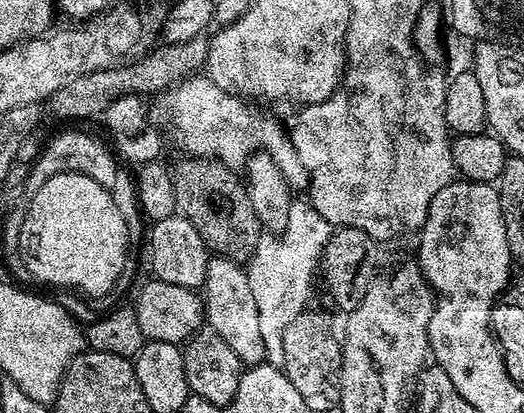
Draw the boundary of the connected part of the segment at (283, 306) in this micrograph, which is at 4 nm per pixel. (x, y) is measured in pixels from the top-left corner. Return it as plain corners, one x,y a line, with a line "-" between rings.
291,199
288,206
288,224
280,233
263,234
245,265
248,286
260,314
260,335
264,338
265,363
276,369
282,370
286,367
284,330
292,326
292,322
301,312
307,311
310,287
316,284
316,271
331,231
332,225
320,218
320,214
316,214
309,199

